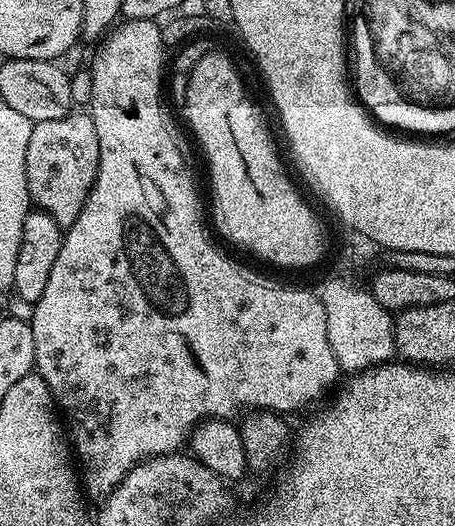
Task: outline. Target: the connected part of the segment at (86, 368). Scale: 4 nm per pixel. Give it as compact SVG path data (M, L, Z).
M151 18L122 21L97 48L91 67L91 98L88 99L87 110L93 115L95 136L99 136L99 168L87 204L83 204L83 212L79 212L75 224L64 231L59 257L55 259L55 264L51 264L47 288L43 296L32 303L33 318L29 327L35 336L35 370L48 384L53 400L67 423L67 434L79 463L79 478L84 493L90 499L103 500L124 480L131 468L146 458L178 453L188 443L189 435L197 423L208 422L210 418L233 420L236 414L241 416L246 412L272 412L290 416L296 410L305 410L315 405L325 393L328 395L338 385L337 374L340 375L342 369L327 340L327 316L323 313L323 304L312 289L300 290L297 286L275 286L265 282L263 275L228 258L209 239L210 231L207 226L205 231L201 223L201 206L197 203L197 190L193 187L189 166L169 131L165 106L161 103L161 77L165 70L167 74L167 47L161 35L161 26Z

